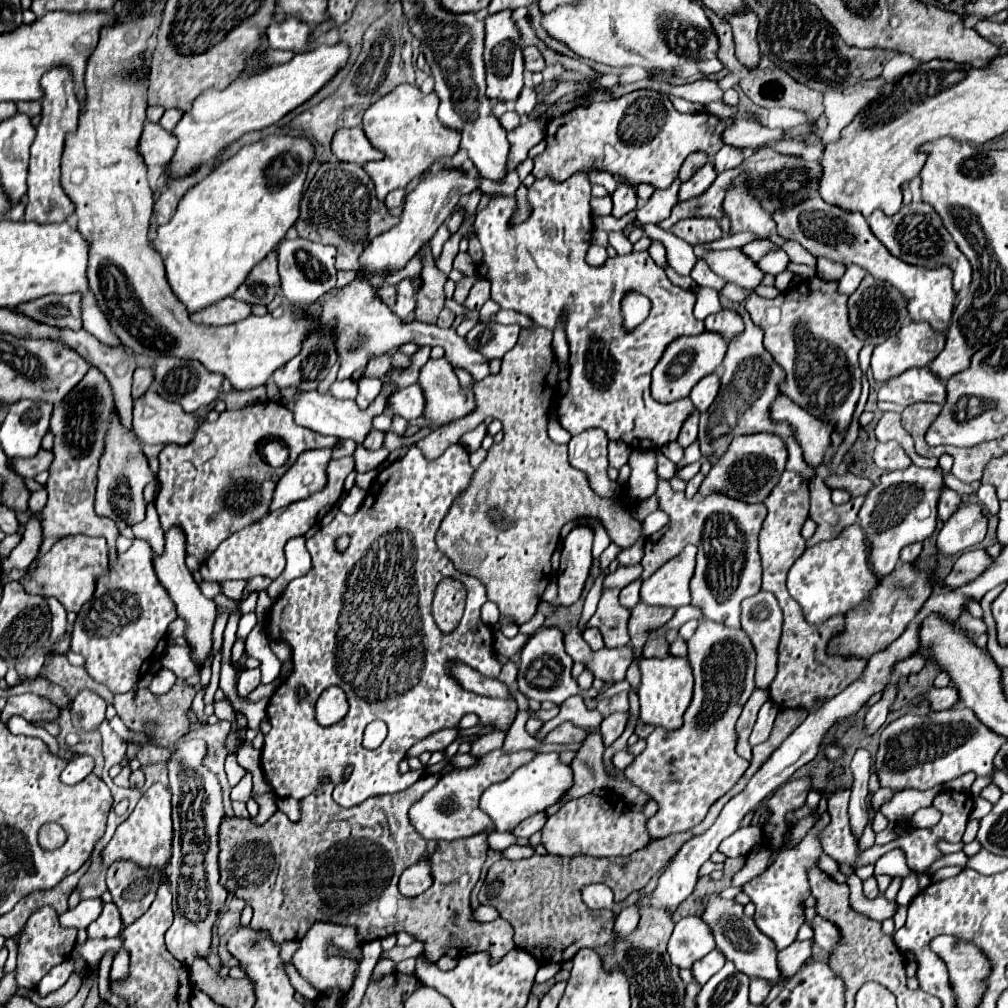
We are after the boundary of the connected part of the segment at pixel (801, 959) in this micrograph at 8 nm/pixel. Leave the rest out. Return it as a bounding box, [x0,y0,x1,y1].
[778,940,812,982]

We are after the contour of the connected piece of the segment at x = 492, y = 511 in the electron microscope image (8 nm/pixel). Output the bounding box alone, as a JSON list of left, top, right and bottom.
[436,324,642,626]

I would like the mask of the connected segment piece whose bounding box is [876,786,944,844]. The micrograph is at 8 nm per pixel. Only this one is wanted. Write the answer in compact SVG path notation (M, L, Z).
M936 786L930 790L902 790L892 796L888 804L880 808L880 812L888 818L886 830L876 834L876 844L888 844L892 840L898 840L898 836L906 830L916 830L916 824L912 820L914 812L918 808L932 806L932 800L944 790L944 786Z

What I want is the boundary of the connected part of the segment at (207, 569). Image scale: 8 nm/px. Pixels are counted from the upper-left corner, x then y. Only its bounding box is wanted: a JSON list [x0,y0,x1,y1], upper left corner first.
[200,458,354,582]

